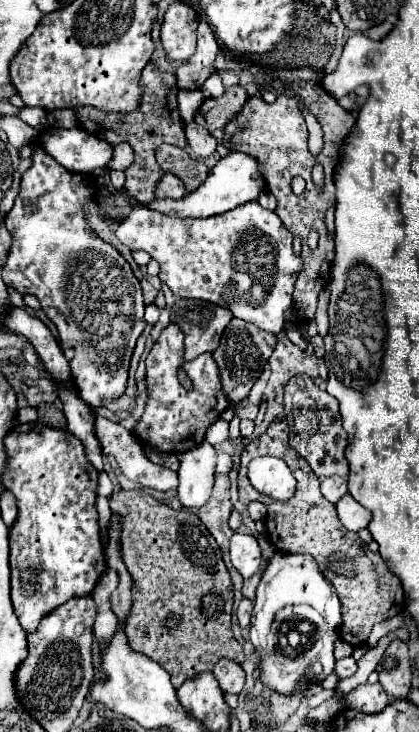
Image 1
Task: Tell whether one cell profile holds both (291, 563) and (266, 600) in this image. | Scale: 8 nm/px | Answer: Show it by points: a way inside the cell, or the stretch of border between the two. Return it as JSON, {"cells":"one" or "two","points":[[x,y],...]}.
{"cells":"one","points":[[285,581]]}

